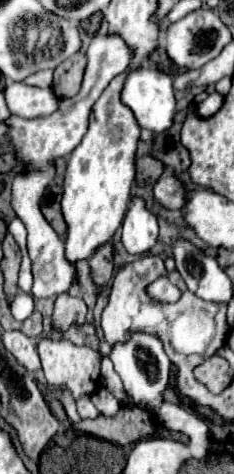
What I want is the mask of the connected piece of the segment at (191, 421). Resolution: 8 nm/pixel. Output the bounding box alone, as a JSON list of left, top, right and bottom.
[157,402,211,458]

